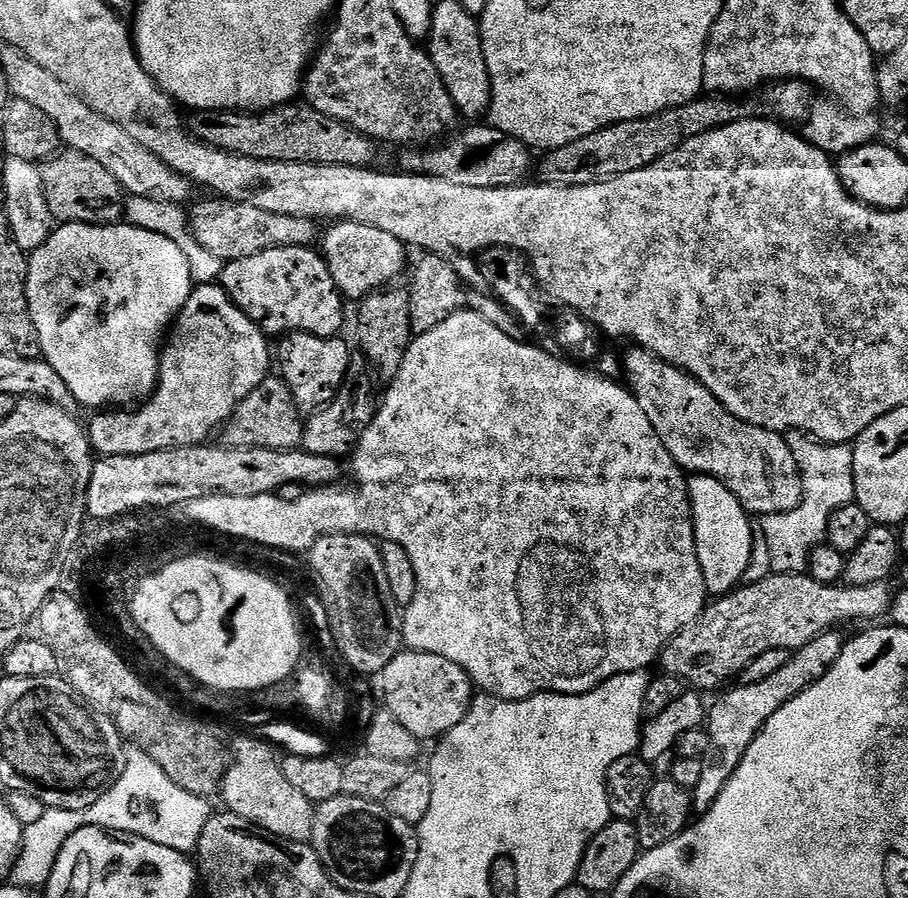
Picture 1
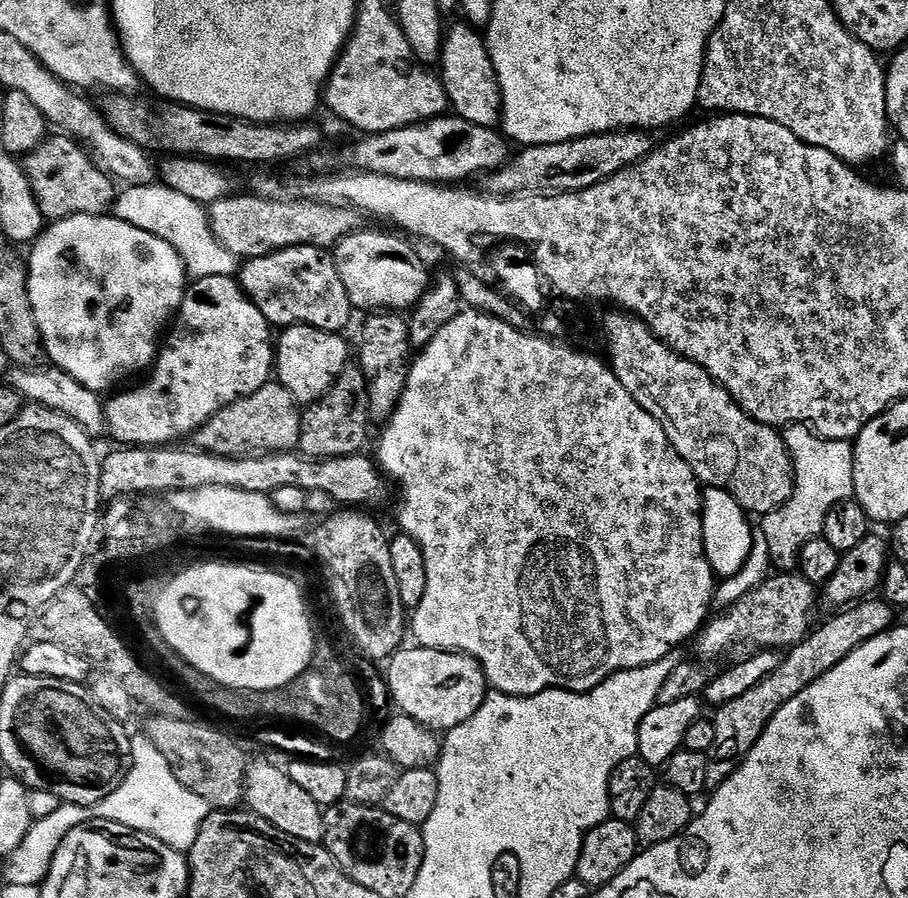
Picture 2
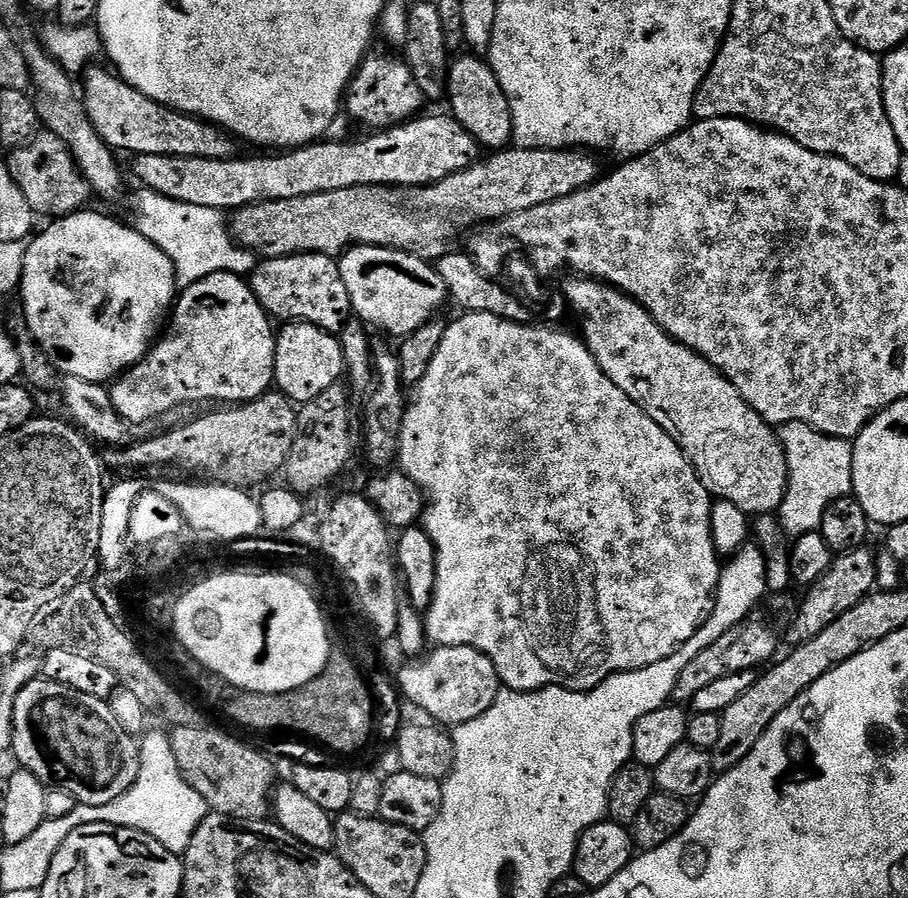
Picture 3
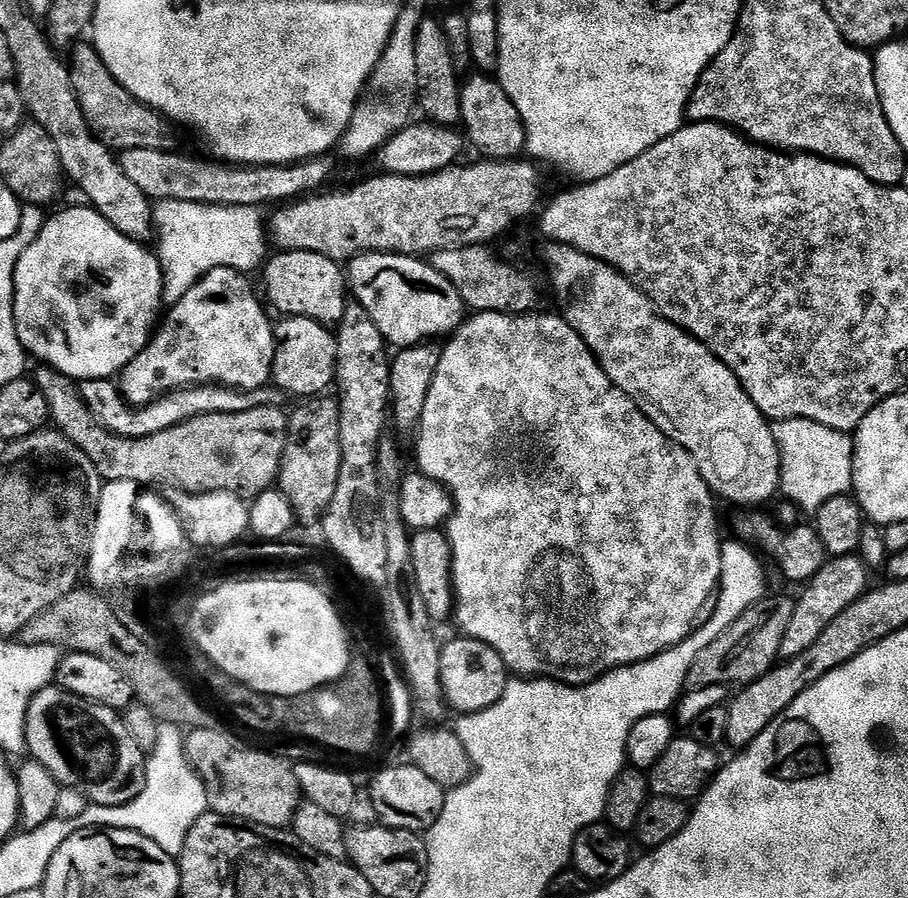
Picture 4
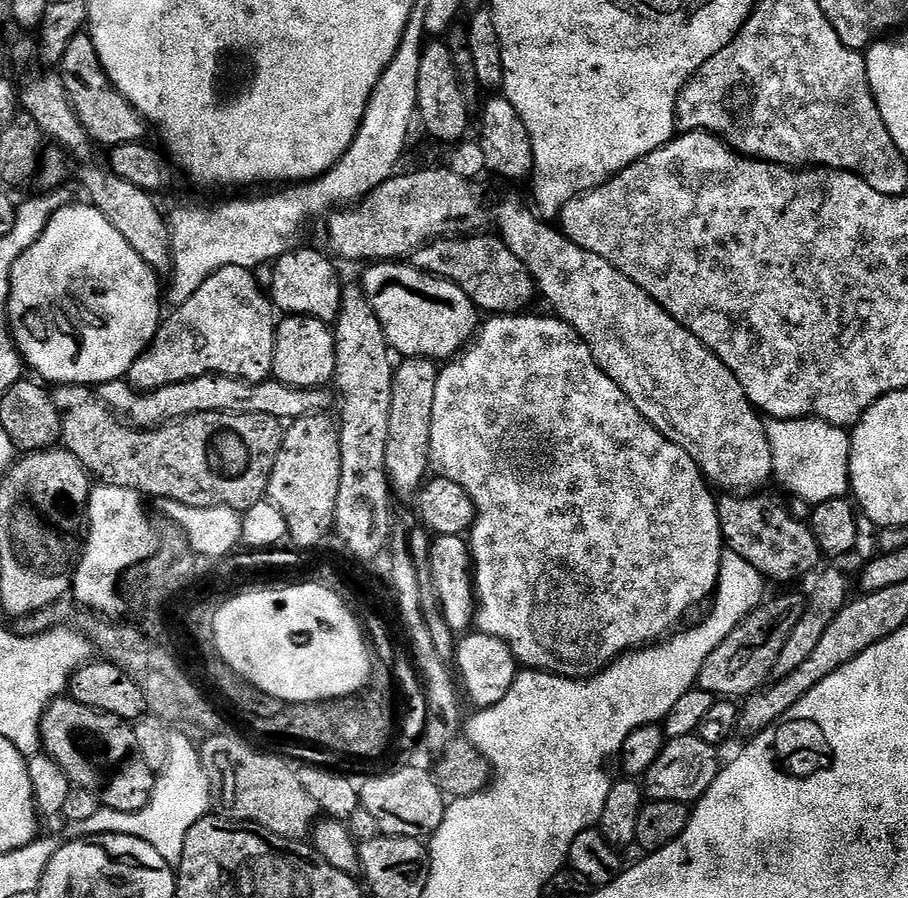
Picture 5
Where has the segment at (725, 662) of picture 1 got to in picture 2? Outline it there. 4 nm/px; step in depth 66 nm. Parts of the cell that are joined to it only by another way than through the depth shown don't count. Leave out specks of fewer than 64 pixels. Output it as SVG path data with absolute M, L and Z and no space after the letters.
M772 574L761 582L750 594L746 594L742 600L733 604L730 608L725 608L719 614L713 615L705 623L704 627L696 633L694 645L701 661L715 661L715 656L732 656L735 652L740 652L743 648L747 650L787 650L801 644L808 633L814 627L812 621L812 611L818 604L818 588L812 584L802 574Z

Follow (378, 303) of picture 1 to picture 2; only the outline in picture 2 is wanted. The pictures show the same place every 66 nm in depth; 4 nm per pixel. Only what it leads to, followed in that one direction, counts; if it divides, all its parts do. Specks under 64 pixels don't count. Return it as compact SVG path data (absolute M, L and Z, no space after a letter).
M380 310L371 313L360 332L360 350L357 363L368 380L368 418L377 428L385 426L393 416L405 392L412 361L407 319L396 312Z

